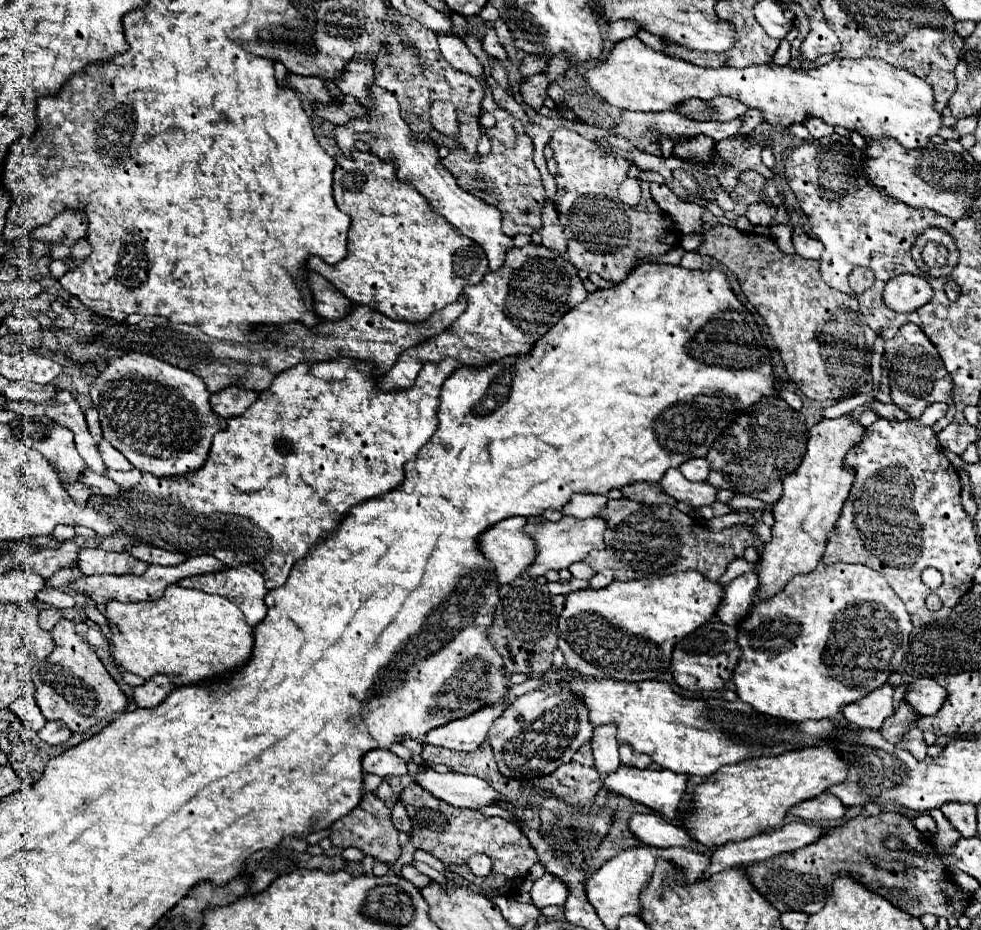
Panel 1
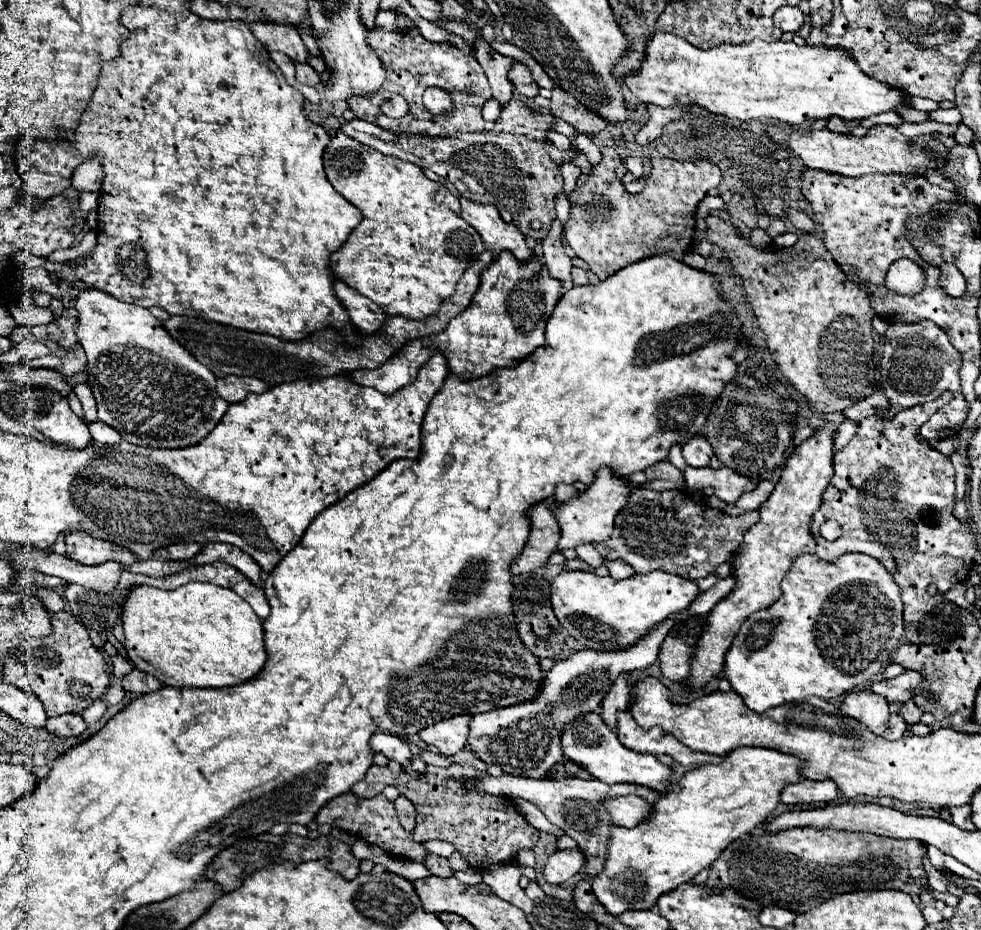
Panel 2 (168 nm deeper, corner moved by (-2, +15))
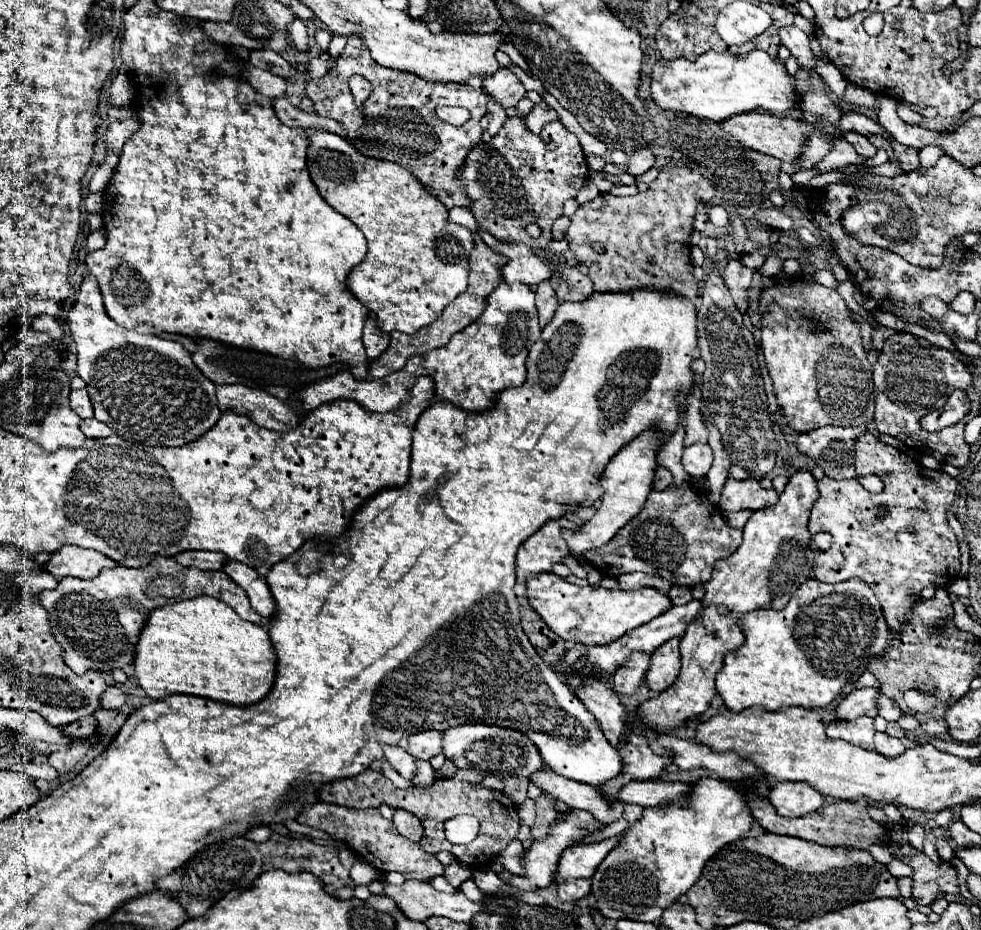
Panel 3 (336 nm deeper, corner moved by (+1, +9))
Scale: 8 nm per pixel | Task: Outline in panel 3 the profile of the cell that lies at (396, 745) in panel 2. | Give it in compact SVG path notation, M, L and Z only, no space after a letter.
M384 744L382 748L384 748L384 758L394 766L394 770L396 770L400 776L412 780L414 774L416 774L414 758L412 758L406 750L402 750L400 746L386 746L386 744Z

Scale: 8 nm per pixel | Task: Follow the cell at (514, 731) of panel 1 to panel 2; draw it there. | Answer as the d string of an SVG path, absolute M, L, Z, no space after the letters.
M733 574L721 578L713 588L707 592L701 592L697 600L677 616L671 616L665 620L659 628L655 628L649 636L639 640L635 646L623 650L623 652L597 652L597 650L581 650L571 654L567 660L557 660L549 672L545 672L543 682L537 688L537 696L529 702L495 708L483 714L475 714L471 720L471 732L467 738L467 744L477 756L487 764L499 764L505 774L515 776L527 776L527 778L543 778L553 768L553 764L563 760L563 748L561 748L561 736L563 728L567 724L573 724L579 720L579 716L585 716L587 712L595 712L603 698L607 696L611 684L615 678L623 672L631 670L645 670L651 664L657 662L659 648L675 620L685 616L705 616L709 614L717 602L727 598L731 590L735 590L737 580Z

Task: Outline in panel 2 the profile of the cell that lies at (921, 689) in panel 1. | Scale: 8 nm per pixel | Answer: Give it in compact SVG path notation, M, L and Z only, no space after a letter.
M905 670L901 676L891 678L891 680L881 680L871 686L873 692L885 696L889 702L907 702L915 698L919 692L921 684L925 684L925 676L915 672L915 670Z

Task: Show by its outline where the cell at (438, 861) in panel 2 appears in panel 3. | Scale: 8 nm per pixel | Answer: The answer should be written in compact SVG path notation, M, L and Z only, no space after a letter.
M454 860L454 862L446 868L444 878L446 878L452 886L460 888L460 884L462 884L462 882L466 882L468 878L472 878L472 868L470 868L470 866L466 866L466 864L460 864L458 860Z

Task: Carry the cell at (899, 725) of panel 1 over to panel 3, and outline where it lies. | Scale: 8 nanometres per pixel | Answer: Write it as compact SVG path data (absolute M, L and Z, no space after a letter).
M878 732L878 734L876 734L876 746L874 746L874 750L876 750L878 754L888 756L888 758L896 758L896 756L904 754L906 748L902 746L902 742L900 742L898 738L892 738L892 736L884 734L884 732Z

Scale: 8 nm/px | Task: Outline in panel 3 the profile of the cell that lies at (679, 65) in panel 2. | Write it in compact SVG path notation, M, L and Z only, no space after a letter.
M710 50L696 62L686 58L657 62L652 74L652 96L664 110L686 112L698 118L722 122L728 116L756 108L764 108L774 114L790 114L800 106L800 96L794 94L792 82L794 78L786 72L784 64L778 58L770 58L762 50L754 50L746 54L746 58Z

